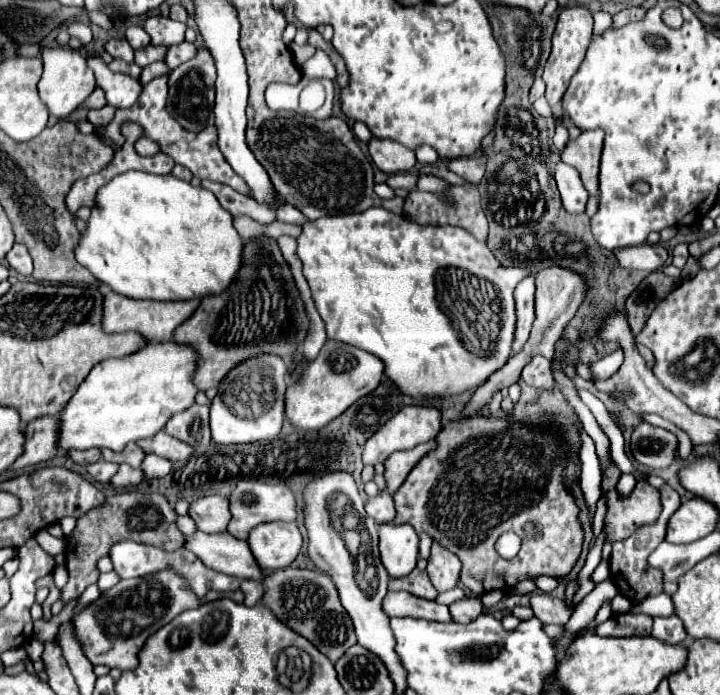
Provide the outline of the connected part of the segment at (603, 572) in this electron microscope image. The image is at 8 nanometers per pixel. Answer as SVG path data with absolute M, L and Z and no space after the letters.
M602 560L597 569L593 571L593 575L591 575L591 579L593 579L593 583L601 583L603 579L609 579L610 577L610 567L608 560Z

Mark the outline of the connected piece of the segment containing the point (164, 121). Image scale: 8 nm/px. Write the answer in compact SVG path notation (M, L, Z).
M157 77L153 79L151 83L143 85L143 93L139 95L139 101L129 107L129 109L117 109L113 121L105 127L105 135L117 145L121 147L125 143L125 137L121 133L121 125L123 123L137 123L141 129L143 129L143 137L155 141L161 149L161 153L173 157L175 163L187 167L195 177L199 179L211 179L211 181L219 181L219 183L225 183L229 187L233 187L235 191L243 193L243 195L249 195L249 189L245 185L245 181L241 177L237 177L237 173L227 165L225 157L219 153L219 147L217 147L217 133L215 133L215 127L205 127L203 131L199 133L193 133L193 131L187 131L183 129L179 123L175 123L175 119L167 113L165 109L165 103L167 103L167 77Z

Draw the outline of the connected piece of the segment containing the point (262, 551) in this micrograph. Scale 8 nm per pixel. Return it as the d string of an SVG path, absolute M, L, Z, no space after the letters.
M295 521L263 523L249 533L249 547L261 569L287 567L301 549L301 533Z

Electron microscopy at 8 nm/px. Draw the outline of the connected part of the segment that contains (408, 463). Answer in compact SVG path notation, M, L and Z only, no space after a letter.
M431 439L411 451L403 451L403 453L393 453L387 463L385 463L385 479L387 479L387 491L389 493L395 493L403 481L407 479L409 471L429 453L437 447L437 441Z

